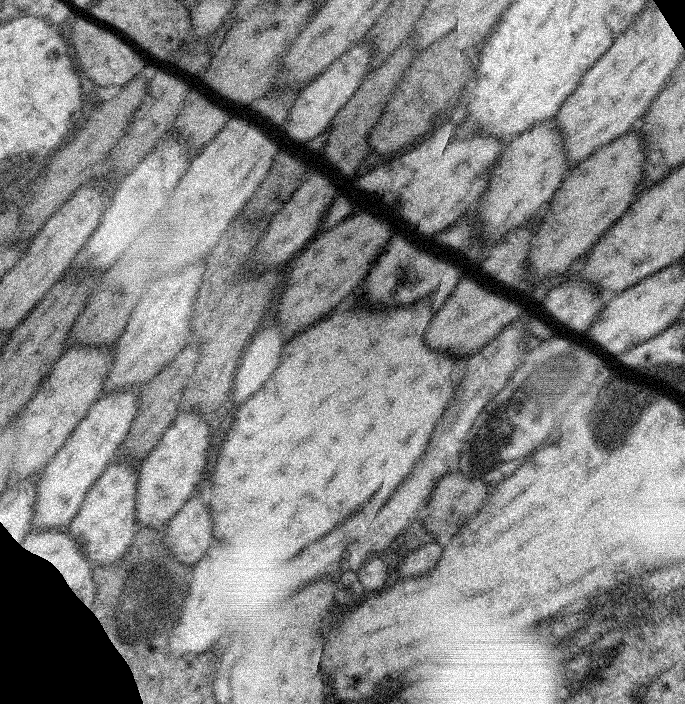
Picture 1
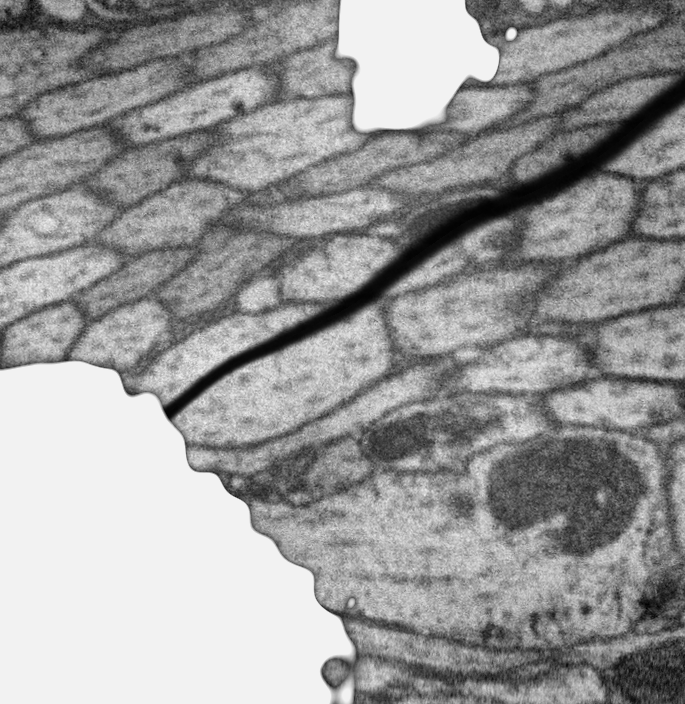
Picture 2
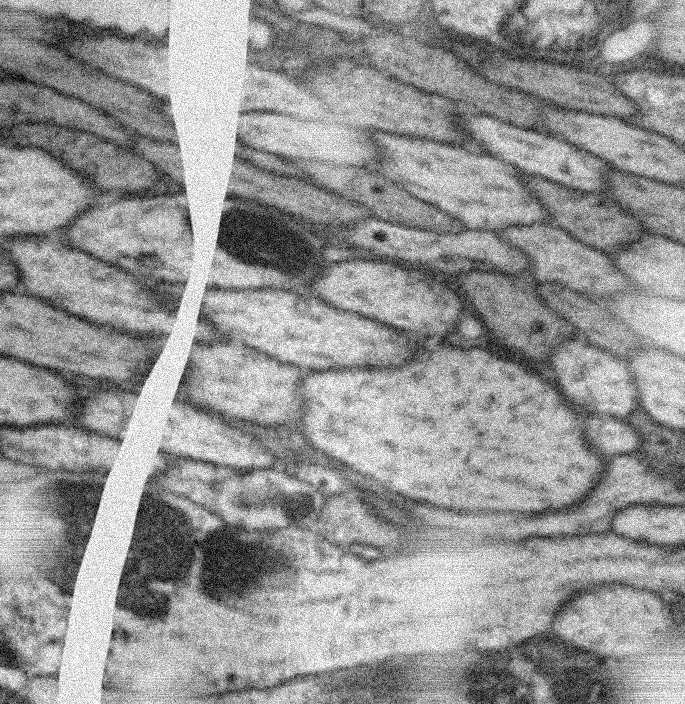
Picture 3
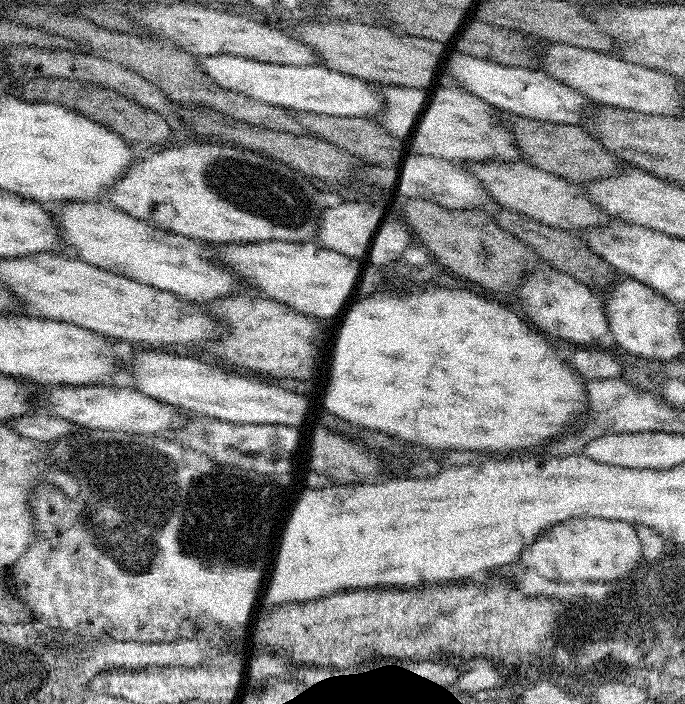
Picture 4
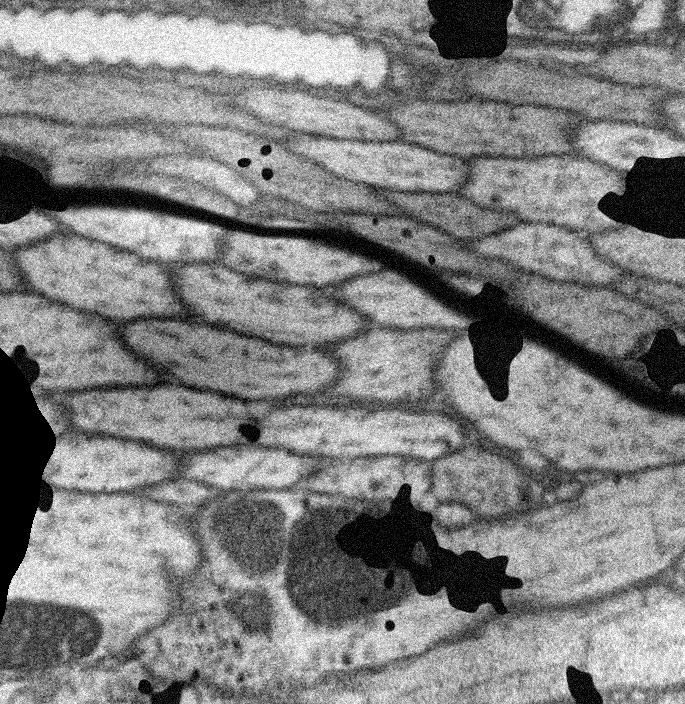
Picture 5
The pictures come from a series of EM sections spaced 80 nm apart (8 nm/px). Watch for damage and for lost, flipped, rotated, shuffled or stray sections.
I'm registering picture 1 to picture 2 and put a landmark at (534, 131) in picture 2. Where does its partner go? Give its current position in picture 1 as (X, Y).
(369, 99)

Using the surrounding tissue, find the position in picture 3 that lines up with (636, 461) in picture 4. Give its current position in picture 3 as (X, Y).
(674, 534)

